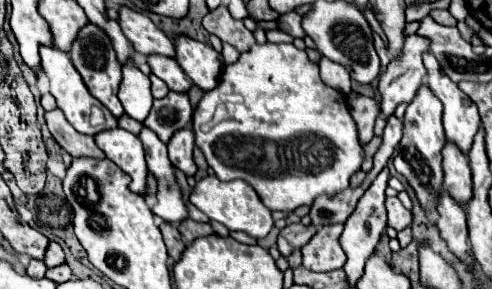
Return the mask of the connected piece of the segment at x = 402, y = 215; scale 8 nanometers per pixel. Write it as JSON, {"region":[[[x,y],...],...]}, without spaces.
{"region":[[[386,198],[386,212],[388,212],[388,226],[394,230],[404,230],[412,222],[412,212],[402,206],[398,198]]]}

